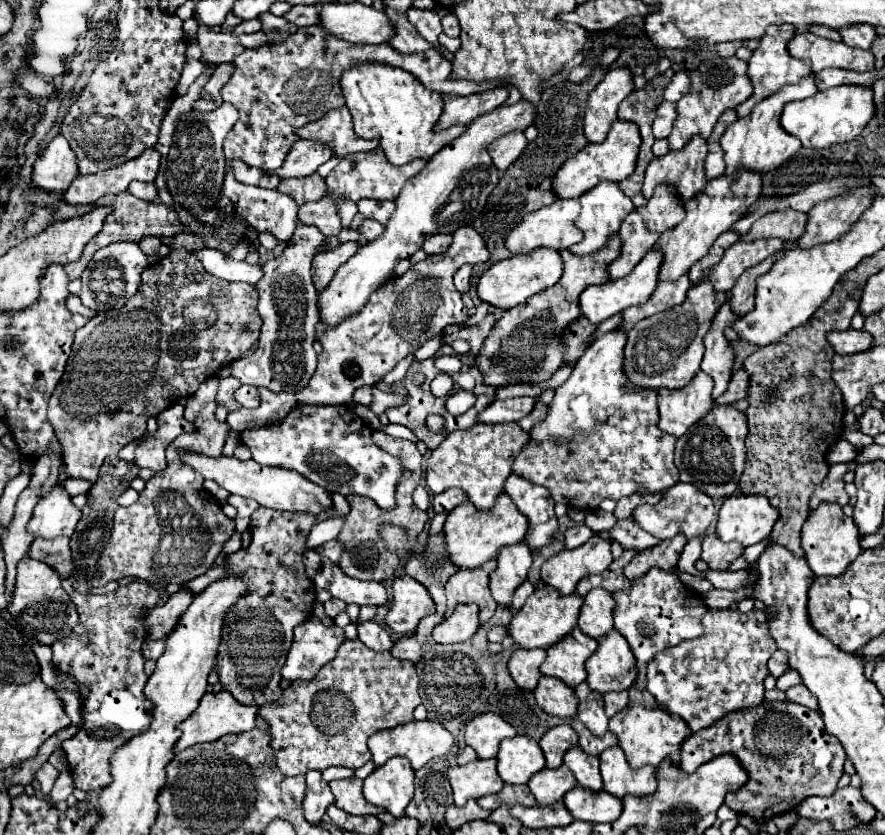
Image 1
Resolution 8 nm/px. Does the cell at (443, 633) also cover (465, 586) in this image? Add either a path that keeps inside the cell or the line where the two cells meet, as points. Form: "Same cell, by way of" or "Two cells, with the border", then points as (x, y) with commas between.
Two cells, with the border (446, 617), (450, 617), (451, 615), (453, 615), (455, 607), (458, 607), (462, 604), (474, 603), (479, 608), (478, 616), (481, 624)

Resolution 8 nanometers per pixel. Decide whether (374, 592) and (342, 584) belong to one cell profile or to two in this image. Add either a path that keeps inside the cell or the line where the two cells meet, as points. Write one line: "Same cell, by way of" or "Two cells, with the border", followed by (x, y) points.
Same cell, by way of (356, 590)

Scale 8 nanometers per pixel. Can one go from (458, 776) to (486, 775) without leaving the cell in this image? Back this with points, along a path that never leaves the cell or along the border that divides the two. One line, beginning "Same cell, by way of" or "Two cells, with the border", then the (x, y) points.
Same cell, by way of (472, 781)

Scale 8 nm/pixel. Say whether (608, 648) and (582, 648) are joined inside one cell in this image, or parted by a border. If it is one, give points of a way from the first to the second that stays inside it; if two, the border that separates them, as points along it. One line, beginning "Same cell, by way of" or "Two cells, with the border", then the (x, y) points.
Two cells, with the border (586, 682), (587, 672), (585, 669), (585, 663), (587, 662), (587, 659), (591, 657), (591, 655), (593, 655), (593, 653), (597, 650), (598, 640)

